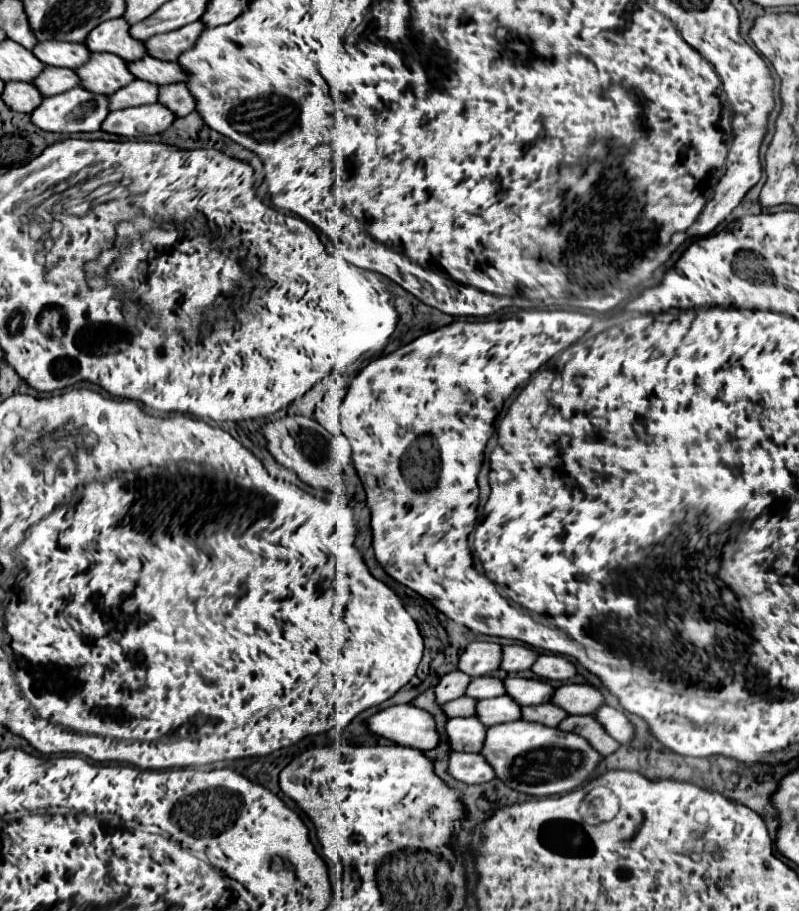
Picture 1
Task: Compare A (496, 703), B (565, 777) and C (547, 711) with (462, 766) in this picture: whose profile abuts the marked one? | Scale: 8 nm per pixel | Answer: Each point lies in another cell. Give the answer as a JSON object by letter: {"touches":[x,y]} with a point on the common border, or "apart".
{"A":"apart","B":{"touches":[487,763]},"C":"apart"}

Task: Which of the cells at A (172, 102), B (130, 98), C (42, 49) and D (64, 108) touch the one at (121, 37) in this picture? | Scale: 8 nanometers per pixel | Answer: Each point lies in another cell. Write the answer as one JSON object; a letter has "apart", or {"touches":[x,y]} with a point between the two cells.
{"A":"apart","B":"apart","C":{"touches":[87,47]},"D":"apart"}

